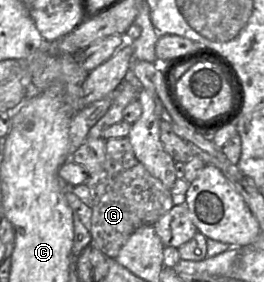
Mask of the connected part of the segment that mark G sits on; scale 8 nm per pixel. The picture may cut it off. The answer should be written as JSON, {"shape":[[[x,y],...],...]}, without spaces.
{"shape":[[[127,137],[110,138],[106,140],[105,161],[97,173],[89,175],[86,184],[90,189],[93,207],[91,217],[92,244],[107,258],[115,259],[128,238],[140,227],[154,225],[157,220],[167,213],[173,206],[171,189],[154,176],[140,163]]]}

